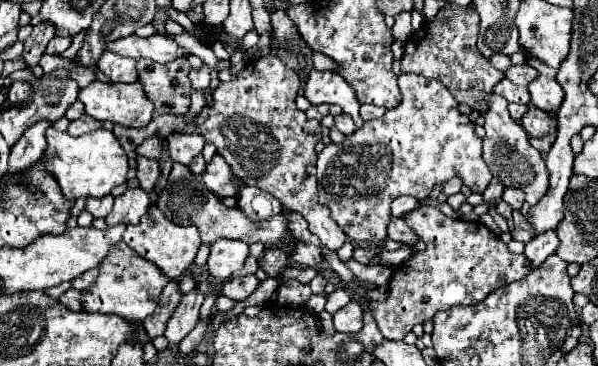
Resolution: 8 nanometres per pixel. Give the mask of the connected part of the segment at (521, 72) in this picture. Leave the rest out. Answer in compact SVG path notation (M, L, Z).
M512 65L512 67L508 67L506 71L504 71L504 75L512 81L512 83L516 83L516 85L530 85L534 79L536 79L536 71L530 67L530 65Z

